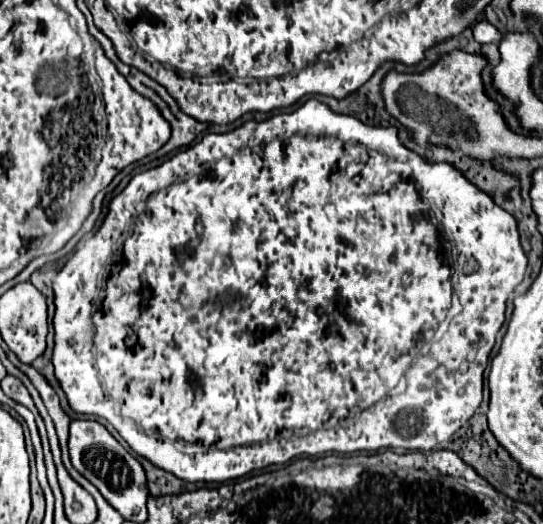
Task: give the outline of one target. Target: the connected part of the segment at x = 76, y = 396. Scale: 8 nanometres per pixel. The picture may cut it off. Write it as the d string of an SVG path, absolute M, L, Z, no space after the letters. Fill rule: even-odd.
M309 99L299 109L295 109L293 113L273 115L273 117L269 117L265 121L247 121L241 127L229 131L229 133L207 133L193 147L189 147L185 151L179 151L177 155L167 159L163 165L159 165L155 169L149 169L149 171L143 171L143 173L135 175L129 181L129 185L111 201L111 211L105 217L105 221L99 227L99 231L91 239L87 239L83 243L83 247L79 247L69 257L69 261L65 263L65 267L59 271L59 275L53 281L55 307L57 307L55 317L53 317L53 327L55 327L55 349L53 349L55 377L59 379L61 389L65 391L67 401L69 401L69 405L71 405L71 409L75 413L87 413L87 415L95 415L95 417L107 419L119 431L119 435L129 443L129 447L137 455L145 457L155 467L161 467L163 471L171 471L179 479L191 481L191 483L195 483L195 481L219 481L219 483L223 483L223 481L237 479L241 475L247 475L247 473L251 473L255 469L263 469L263 467L273 465L273 463L285 465L287 461L291 461L295 457L318 457L331 453L331 451L333 453L352 454L355 451L379 451L379 449L389 449L389 447L393 447L393 449L407 449L407 451L431 451L431 449L435 449L435 445L447 441L459 427L463 427L469 421L469 417L473 417L477 407L481 405L483 369L487 367L487 359L491 355L491 349L493 349L493 343L495 343L495 335L497 335L497 331L501 329L501 325L505 321L505 301L509 297L509 291L513 291L523 281L525 267L527 267L527 257L525 257L525 251L523 251L521 241L519 241L519 231L517 231L515 217L509 215L507 211L503 211L499 205L495 205L493 199L487 193L477 189L457 169L453 169L451 165L447 167L443 163L441 165L425 163L417 153L413 153L407 147L403 147L403 143L397 137L397 129L395 127L369 127L369 125L363 125L359 119L355 119L351 115L339 115L339 113L331 111L327 105L323 105L317 99ZM421 191L427 193L433 201L423 197ZM433 207L437 211L441 211L441 215L443 215L443 221L441 221L443 229L455 241L455 247L457 247L457 265L455 265L455 269L453 269L453 255L451 255L451 249L449 249L451 243L447 243L447 249L441 249L441 241L439 241L441 233L439 233L437 221L433 221L435 217L429 215L429 213L433 213ZM199 221L203 221L203 253L199 253ZM215 257L219 257L219 273L215 273ZM453 271L457 273L457 283L453 285L453 289L459 295L459 301L463 305L463 313L459 313L451 321L449 331L445 333L443 339L440 339L435 334L435 327L445 319L445 313L447 313L447 309L451 305L451 275L453 275ZM99 295L103 297L103 301L97 303L97 311L93 311L93 305L99 299ZM357 357L363 363L363 367L359 365ZM417 361L423 361L423 371L417 371L419 375L409 373L409 381L407 381L407 369L413 363L417 363Z

